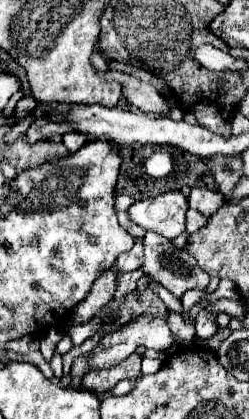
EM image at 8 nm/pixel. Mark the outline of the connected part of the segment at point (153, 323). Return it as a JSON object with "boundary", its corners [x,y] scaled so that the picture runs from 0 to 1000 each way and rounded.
{"boundary":[[[566,757],[526,776],[510,776],[494,790],[422,800],[357,852],[349,890],[390,881],[446,881],[478,871],[566,823],[631,838],[695,823],[695,800],[655,757],[614,757],[614,761]]]}

